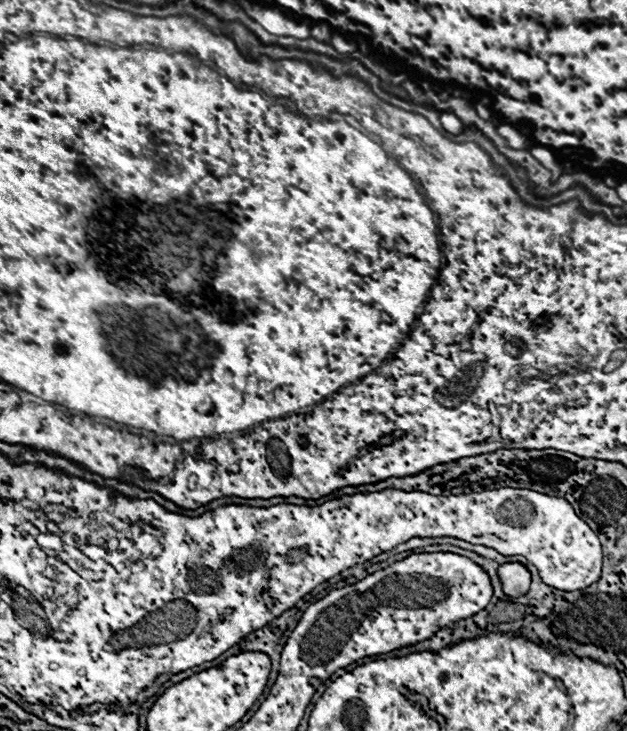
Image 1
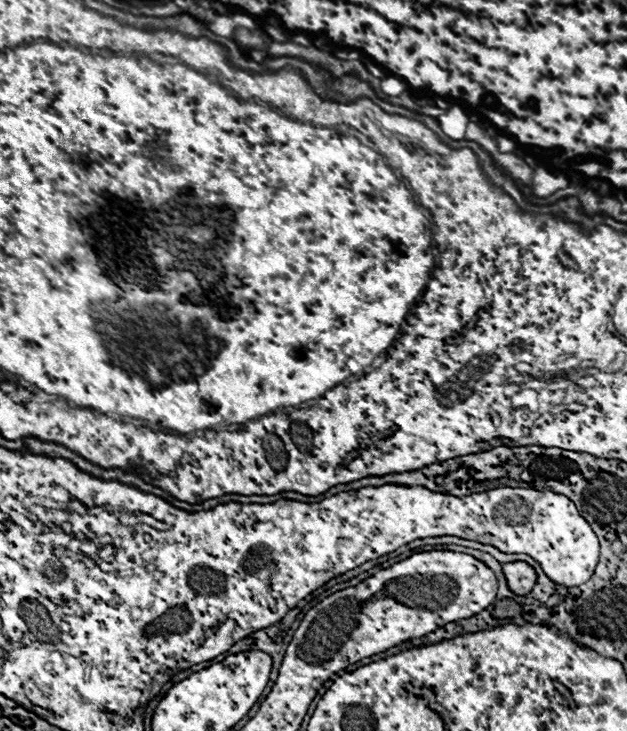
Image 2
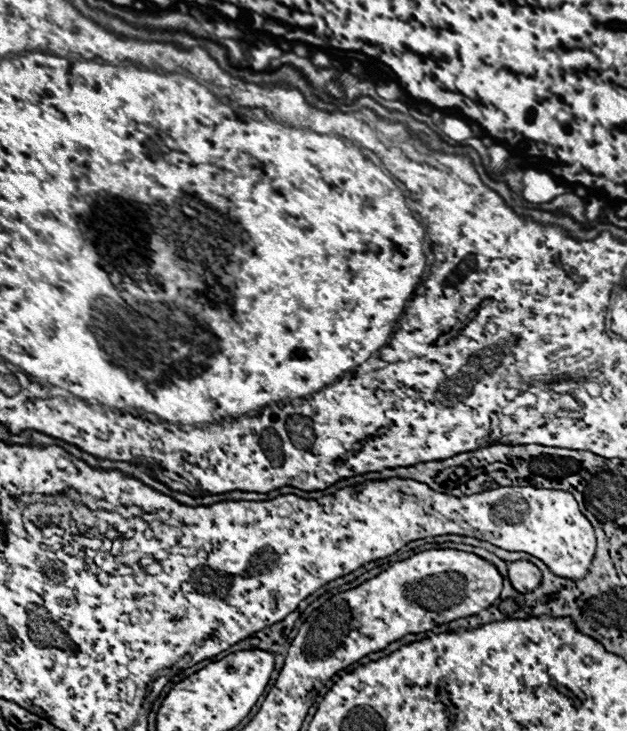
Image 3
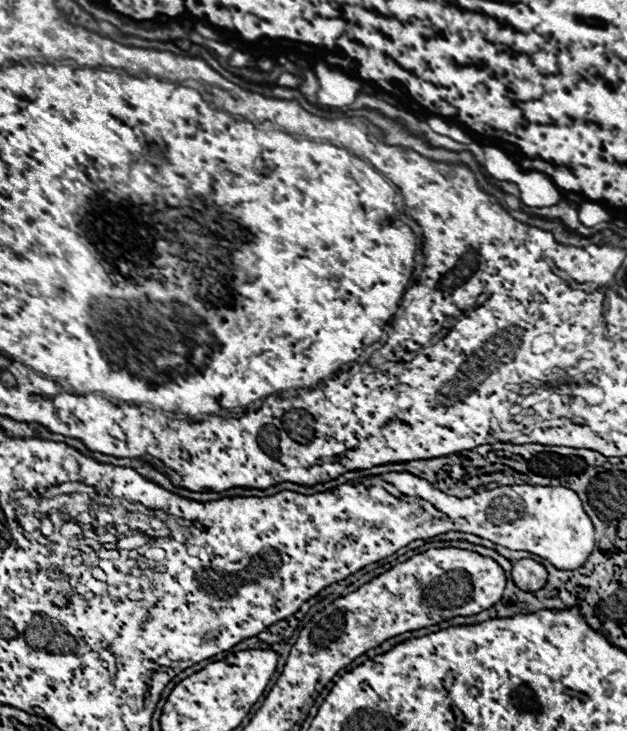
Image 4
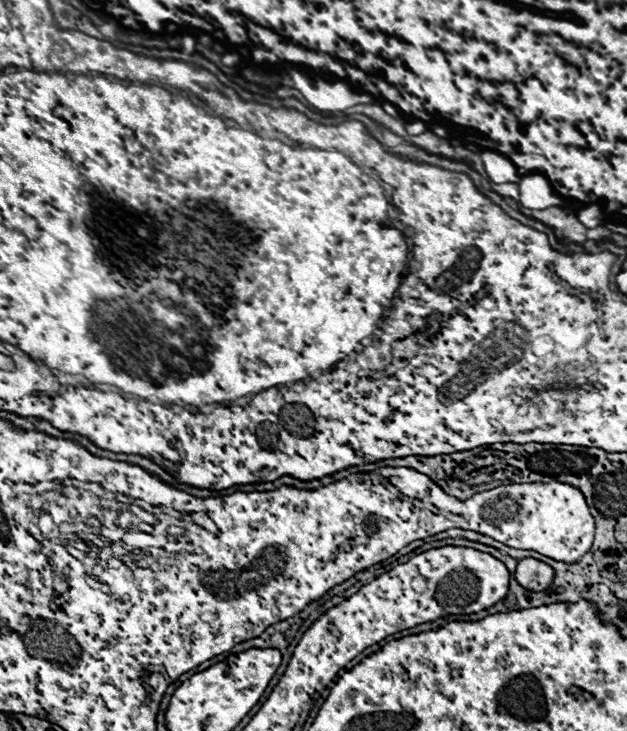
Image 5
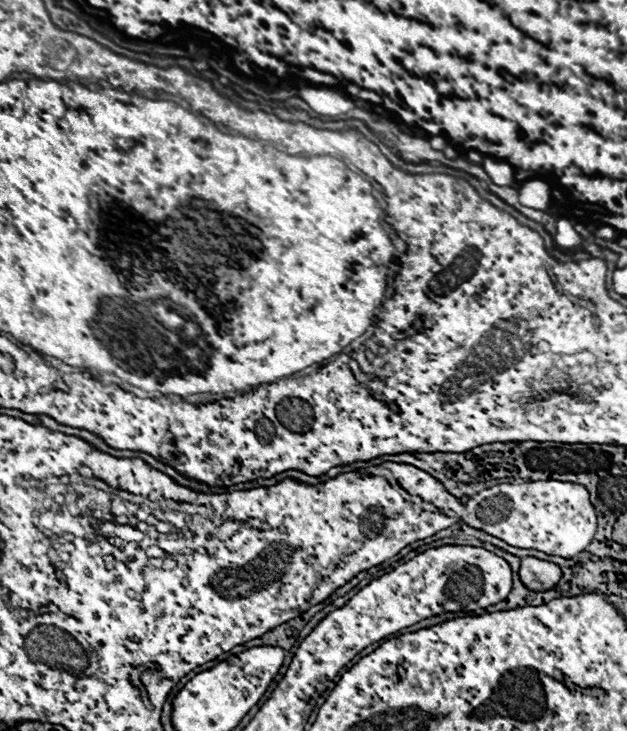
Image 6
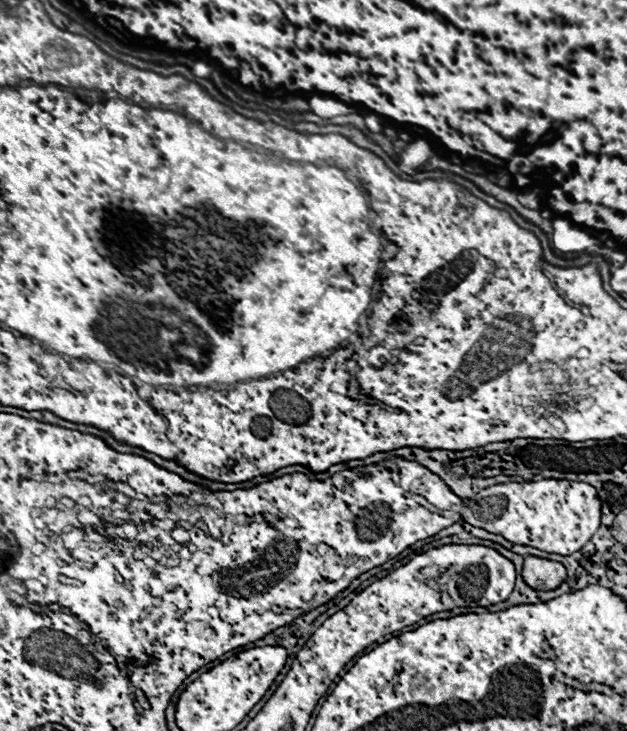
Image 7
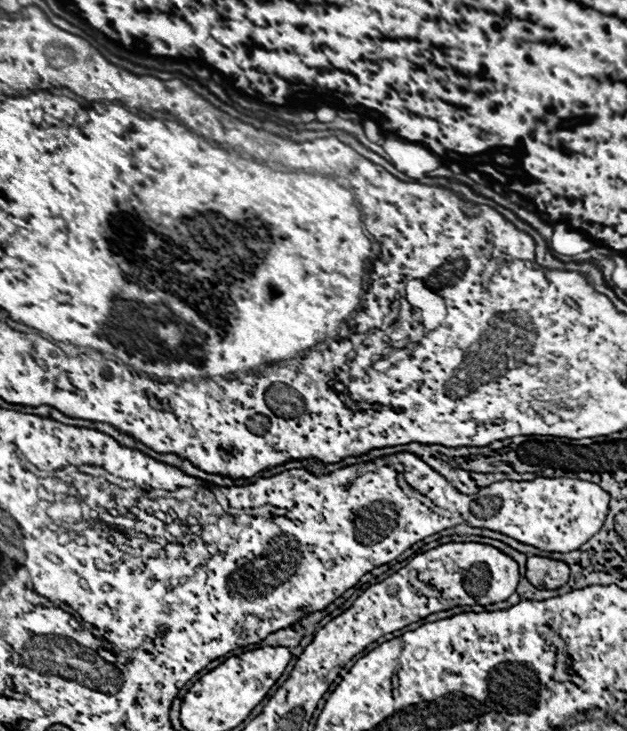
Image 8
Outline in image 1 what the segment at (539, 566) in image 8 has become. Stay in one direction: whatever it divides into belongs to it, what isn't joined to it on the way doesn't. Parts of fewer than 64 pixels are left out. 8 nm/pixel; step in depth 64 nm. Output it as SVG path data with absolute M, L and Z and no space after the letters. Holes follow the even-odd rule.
M518 562L500 564L498 576L500 576L502 588L508 596L522 596L522 592L528 592L530 582L532 582L532 574L528 572L528 568Z

